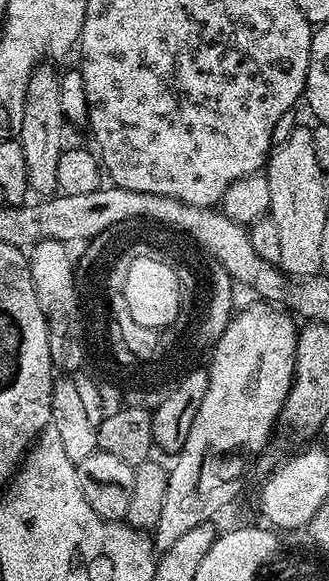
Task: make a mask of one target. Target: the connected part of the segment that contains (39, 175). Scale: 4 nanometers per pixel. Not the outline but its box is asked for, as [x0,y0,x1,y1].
[17,66,65,198]

